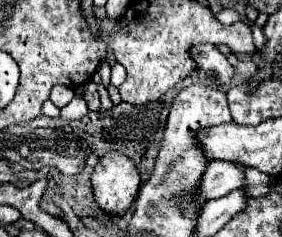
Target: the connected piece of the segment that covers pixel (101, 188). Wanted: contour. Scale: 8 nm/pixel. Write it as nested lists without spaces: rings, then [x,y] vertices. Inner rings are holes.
[[[106,153],[90,179],[96,205],[106,213],[126,213],[140,189],[138,167],[122,153]]]

